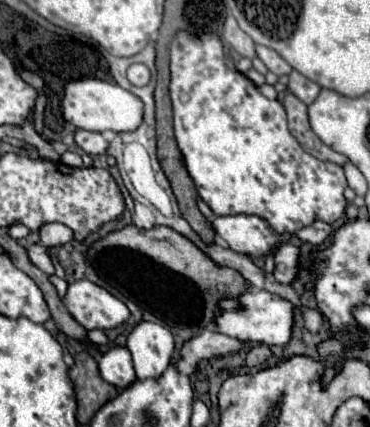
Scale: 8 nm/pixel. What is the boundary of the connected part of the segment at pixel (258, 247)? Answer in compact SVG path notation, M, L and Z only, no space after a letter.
M229 215L215 217L213 229L229 243L229 247L243 255L267 255L275 245L289 239L289 235L275 235L269 223L257 215Z

